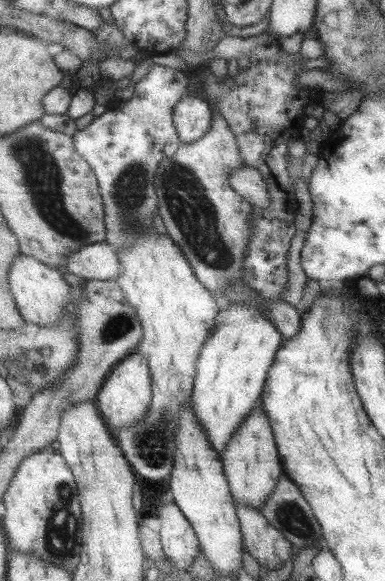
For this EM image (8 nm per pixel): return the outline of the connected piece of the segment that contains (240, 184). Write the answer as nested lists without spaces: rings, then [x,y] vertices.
[[[239,167],[230,174],[230,185],[253,207],[270,207],[269,187],[262,172],[255,167]]]

